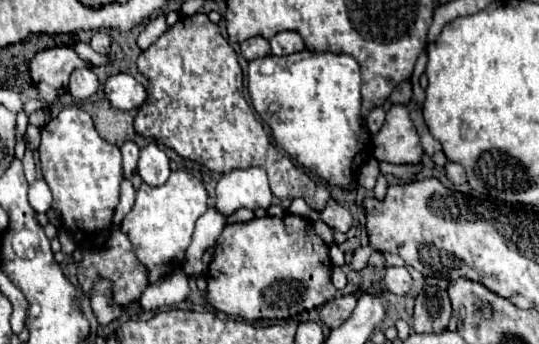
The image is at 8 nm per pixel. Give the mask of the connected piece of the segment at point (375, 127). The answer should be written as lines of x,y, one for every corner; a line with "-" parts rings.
373,107
371,113
367,115
367,129
369,129
369,133
375,135
375,133
381,129
383,121
385,121
385,111
383,111
383,107

